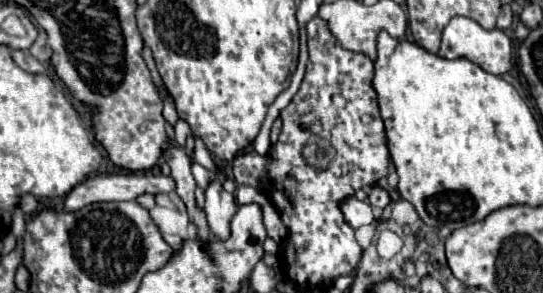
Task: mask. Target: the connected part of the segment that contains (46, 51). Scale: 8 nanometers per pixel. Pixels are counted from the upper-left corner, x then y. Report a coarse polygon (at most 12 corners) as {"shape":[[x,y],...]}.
{"shape":[[39,32],[29,48],[39,62],[49,62],[53,50],[47,46],[47,34]]}

